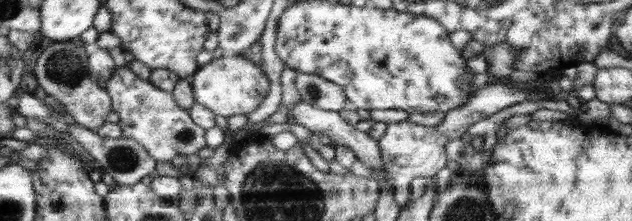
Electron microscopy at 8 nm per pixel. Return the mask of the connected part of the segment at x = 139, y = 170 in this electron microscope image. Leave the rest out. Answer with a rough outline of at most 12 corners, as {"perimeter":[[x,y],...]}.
{"perimeter":[[81,124],[68,131],[116,185],[133,185],[155,173],[143,145],[102,138]]}

